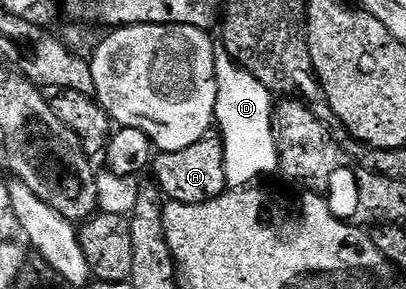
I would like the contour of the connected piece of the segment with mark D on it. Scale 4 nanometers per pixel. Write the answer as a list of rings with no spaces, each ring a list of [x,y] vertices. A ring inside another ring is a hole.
[[[222,46],[215,49],[217,106],[215,124],[225,146],[225,174],[232,189],[239,190],[255,182],[258,176],[279,168],[279,146],[273,123],[273,93],[241,65]]]

